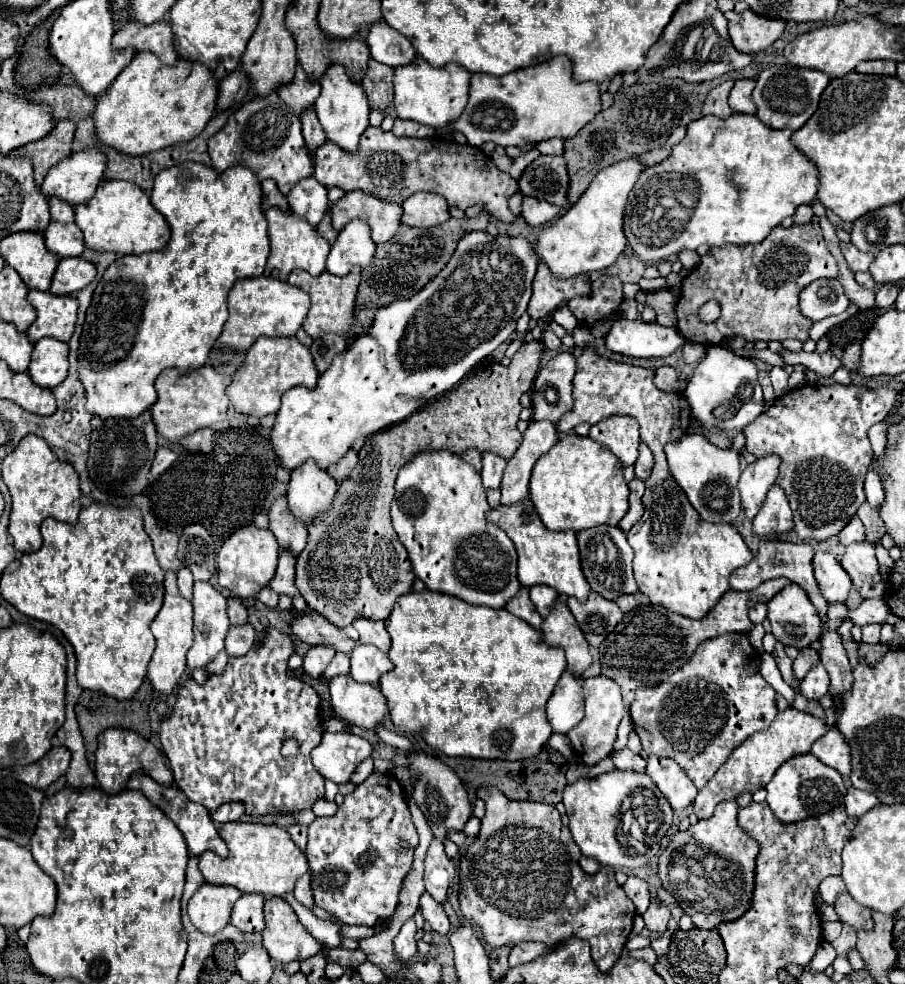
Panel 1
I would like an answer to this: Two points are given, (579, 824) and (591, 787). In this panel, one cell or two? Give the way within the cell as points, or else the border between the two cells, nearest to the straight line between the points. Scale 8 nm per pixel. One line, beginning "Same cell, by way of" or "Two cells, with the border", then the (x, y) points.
Same cell, by way of (601, 810)

